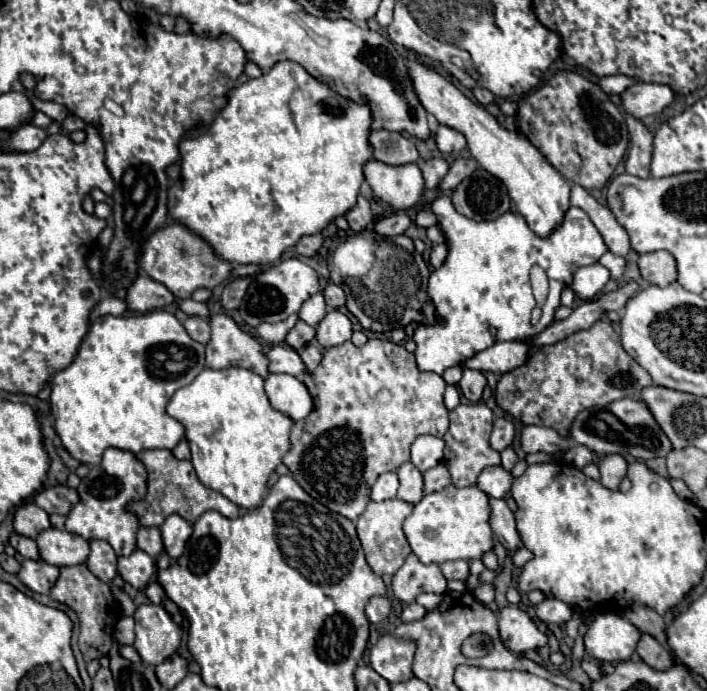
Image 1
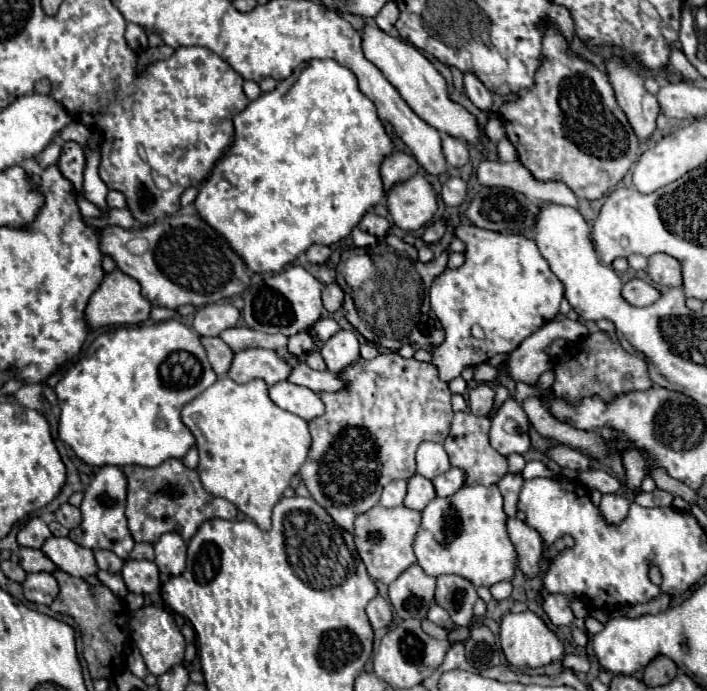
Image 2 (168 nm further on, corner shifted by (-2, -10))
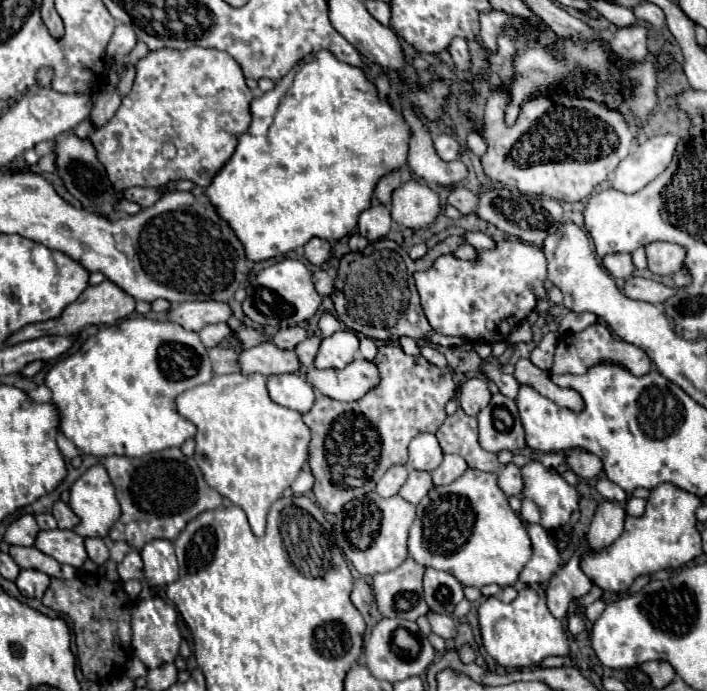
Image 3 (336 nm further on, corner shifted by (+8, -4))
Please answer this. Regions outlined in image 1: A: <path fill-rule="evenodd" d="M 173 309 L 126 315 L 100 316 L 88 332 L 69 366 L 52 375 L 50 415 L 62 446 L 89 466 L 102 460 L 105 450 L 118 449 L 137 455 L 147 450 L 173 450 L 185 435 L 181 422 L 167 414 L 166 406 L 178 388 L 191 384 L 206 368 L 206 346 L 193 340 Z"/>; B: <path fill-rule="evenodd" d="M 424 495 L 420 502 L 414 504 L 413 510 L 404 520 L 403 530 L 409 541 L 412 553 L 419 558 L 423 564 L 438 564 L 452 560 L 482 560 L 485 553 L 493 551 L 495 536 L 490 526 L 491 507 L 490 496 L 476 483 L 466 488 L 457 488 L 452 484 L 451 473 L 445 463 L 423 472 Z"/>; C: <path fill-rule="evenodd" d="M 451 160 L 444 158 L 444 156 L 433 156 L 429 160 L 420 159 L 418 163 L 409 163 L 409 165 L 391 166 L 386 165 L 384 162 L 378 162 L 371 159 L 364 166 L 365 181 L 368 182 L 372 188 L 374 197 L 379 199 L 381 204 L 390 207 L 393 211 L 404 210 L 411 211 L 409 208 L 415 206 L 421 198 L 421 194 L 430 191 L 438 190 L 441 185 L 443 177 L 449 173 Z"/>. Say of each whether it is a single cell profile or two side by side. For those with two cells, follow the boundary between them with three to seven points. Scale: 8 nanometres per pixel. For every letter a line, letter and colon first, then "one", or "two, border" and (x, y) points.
A: one
B: two, border (451, 484), (437, 490), (424, 494)
C: two, border (418, 163), (417, 165), (427, 190)

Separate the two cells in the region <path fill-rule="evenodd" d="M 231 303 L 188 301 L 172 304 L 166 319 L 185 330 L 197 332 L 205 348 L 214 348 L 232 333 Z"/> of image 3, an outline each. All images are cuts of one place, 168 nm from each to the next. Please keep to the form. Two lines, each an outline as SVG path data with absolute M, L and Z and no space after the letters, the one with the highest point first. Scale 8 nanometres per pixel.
M188 301L172 304L166 319L179 324L185 330L200 332L204 326L231 322L231 303L209 301Z
M220 322L218 324L209 324L204 326L203 329L198 332L201 343L205 345L205 348L214 348L218 346L218 343L224 341L226 337L229 337L232 333L233 326L231 322Z

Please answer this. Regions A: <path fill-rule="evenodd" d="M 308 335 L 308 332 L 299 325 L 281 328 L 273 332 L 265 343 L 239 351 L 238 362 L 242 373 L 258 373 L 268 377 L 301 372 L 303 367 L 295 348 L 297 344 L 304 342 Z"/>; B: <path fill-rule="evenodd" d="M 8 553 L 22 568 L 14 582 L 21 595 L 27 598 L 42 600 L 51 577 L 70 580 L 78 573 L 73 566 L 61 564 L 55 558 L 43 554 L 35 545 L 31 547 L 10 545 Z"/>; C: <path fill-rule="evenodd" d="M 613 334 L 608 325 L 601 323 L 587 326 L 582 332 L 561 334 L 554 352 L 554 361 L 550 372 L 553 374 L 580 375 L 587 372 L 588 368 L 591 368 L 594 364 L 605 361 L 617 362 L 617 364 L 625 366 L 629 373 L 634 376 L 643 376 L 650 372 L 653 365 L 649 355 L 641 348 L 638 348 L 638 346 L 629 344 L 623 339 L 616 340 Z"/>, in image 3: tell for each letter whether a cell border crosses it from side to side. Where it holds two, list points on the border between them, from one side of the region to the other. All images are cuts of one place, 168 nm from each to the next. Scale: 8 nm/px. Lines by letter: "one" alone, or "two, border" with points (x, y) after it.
A: two, border (270, 338), (278, 347), (294, 349)
B: two, border (22, 569), (38, 569), (50, 577)
C: one

